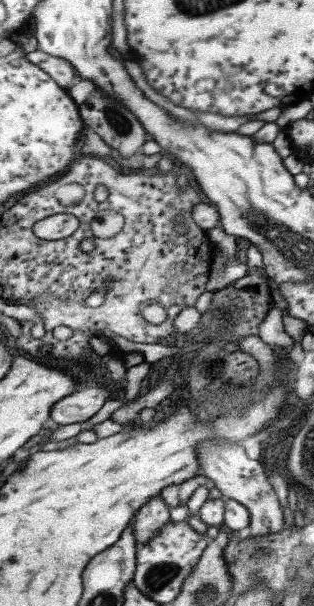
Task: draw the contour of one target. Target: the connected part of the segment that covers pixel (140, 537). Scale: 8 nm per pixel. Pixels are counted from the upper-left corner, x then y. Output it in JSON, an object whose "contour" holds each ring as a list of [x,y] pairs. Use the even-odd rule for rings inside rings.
{"contour":[[[162,495],[152,498],[136,515],[137,542],[148,542],[170,520],[170,507]]]}

